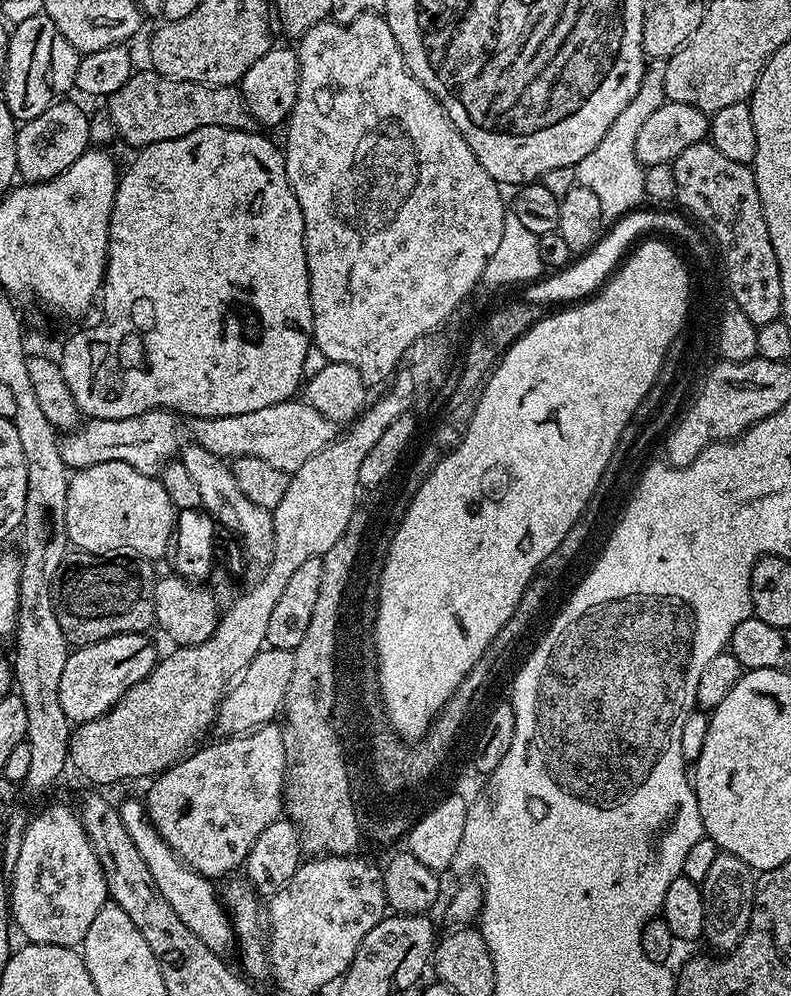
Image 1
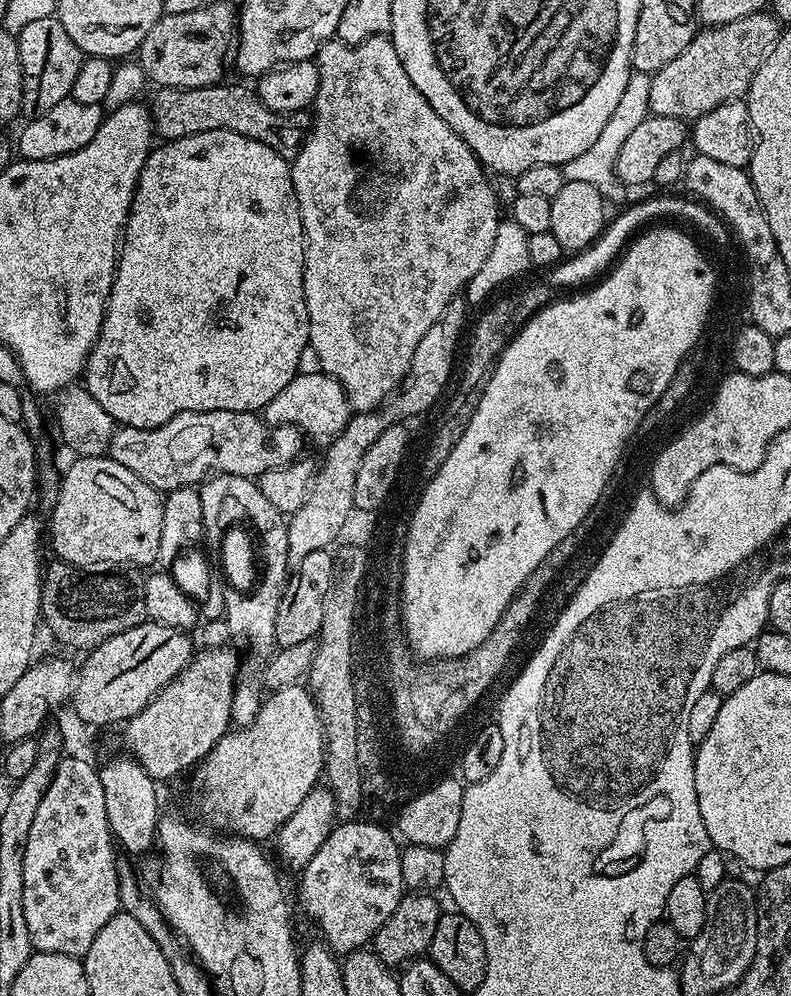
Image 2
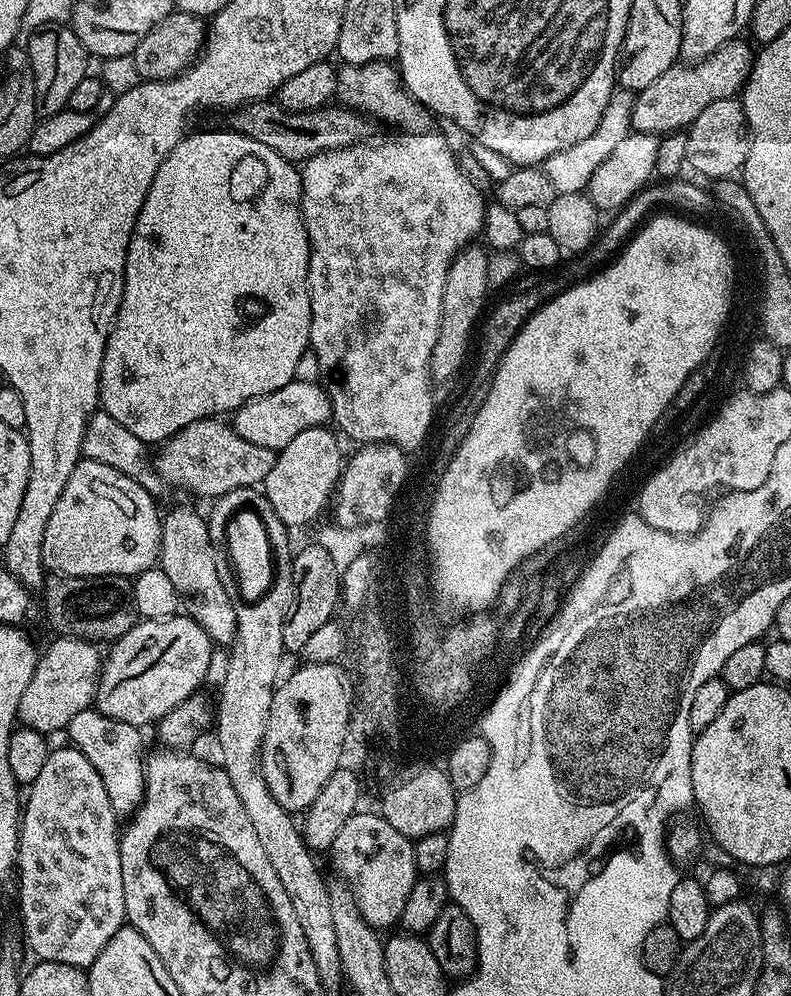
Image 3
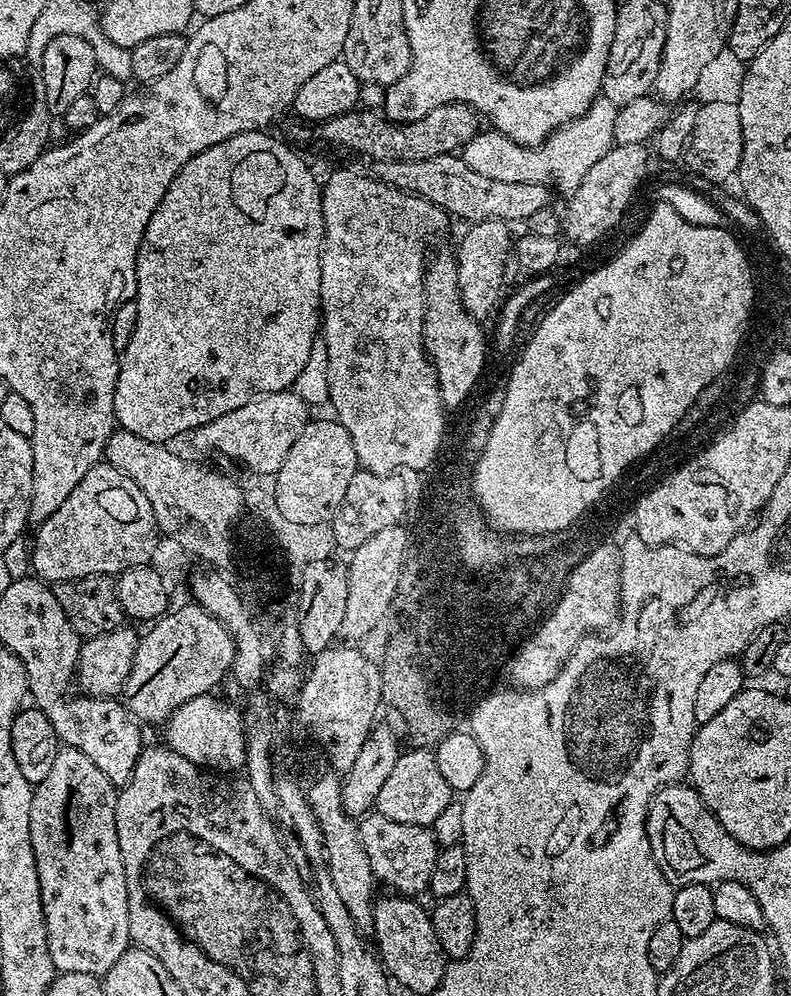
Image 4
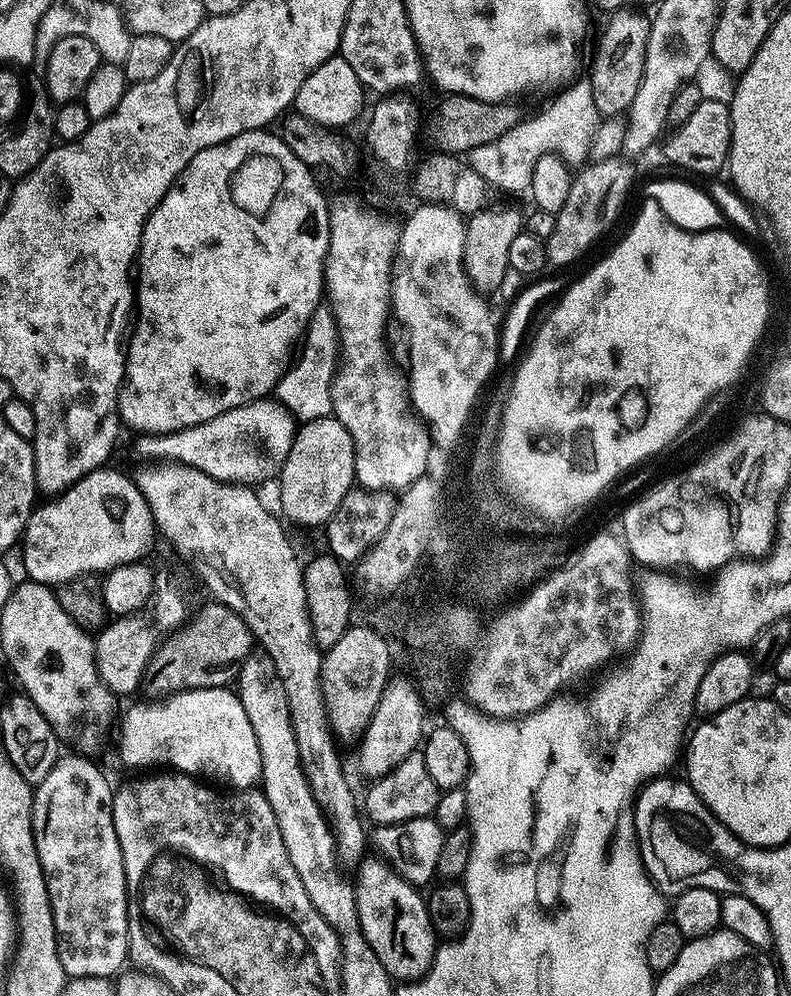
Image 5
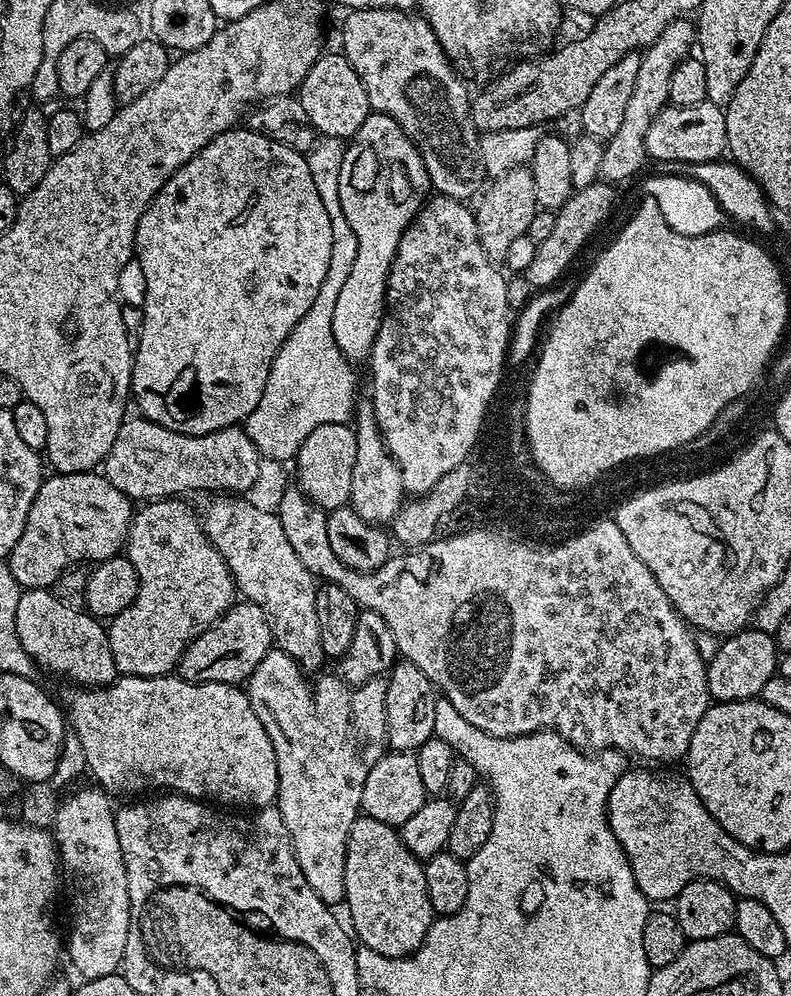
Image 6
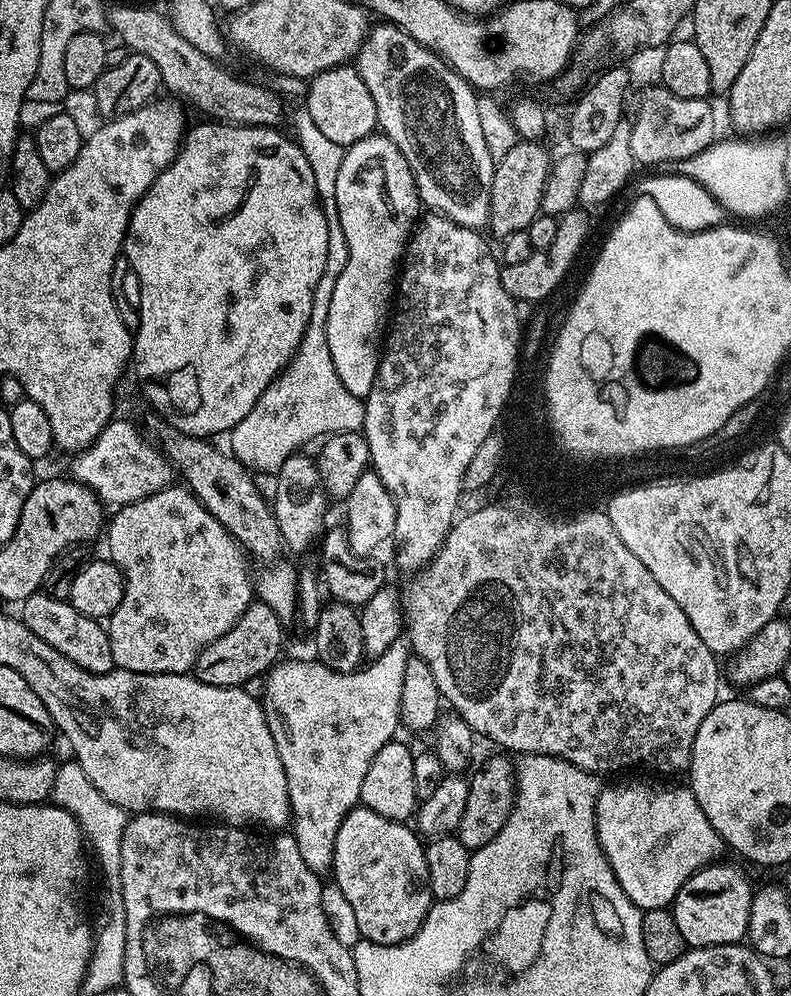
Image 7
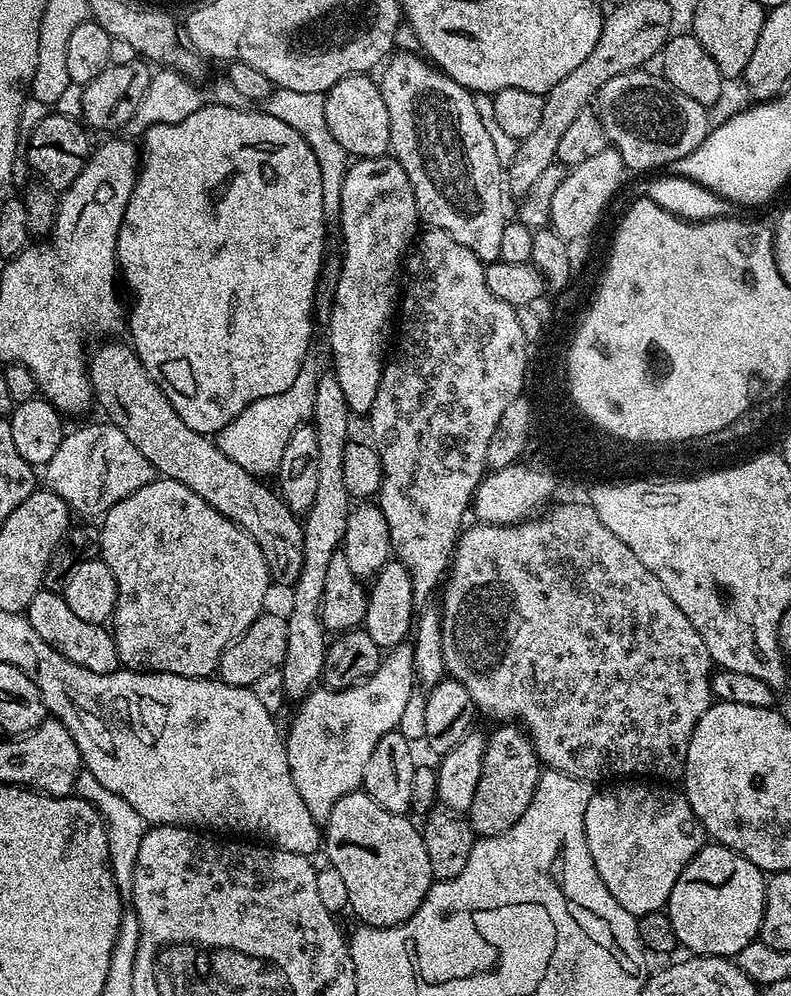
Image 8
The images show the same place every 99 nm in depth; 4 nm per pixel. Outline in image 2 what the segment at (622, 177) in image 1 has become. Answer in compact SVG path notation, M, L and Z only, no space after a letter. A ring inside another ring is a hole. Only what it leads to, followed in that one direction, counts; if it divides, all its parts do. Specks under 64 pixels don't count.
M633 71L631 78L626 82L626 90L622 90L618 107L614 109L614 114L610 114L606 127L598 133L597 140L584 153L578 154L578 158L570 158L570 162L562 165L565 181L590 182L590 185L596 186L605 198L611 198L616 191L621 191L622 185L616 179L618 153L622 150L626 137L650 115L648 107L651 81L649 73Z

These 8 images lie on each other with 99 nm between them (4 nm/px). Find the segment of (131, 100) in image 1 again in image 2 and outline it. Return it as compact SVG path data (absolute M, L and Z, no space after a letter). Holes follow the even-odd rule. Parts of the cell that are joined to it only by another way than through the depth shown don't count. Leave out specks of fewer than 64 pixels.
M228 83L212 84L209 88L160 88L150 103L155 135L170 141L199 132L226 130L254 138L254 142L270 146L270 150L291 162L304 145L312 127L312 116L307 111L275 112L262 106L251 87Z

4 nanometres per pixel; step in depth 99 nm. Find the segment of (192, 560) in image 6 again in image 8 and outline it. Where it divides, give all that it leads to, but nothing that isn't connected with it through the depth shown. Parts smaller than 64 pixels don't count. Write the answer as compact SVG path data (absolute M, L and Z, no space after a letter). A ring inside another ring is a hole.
M154 478L142 490L134 490L130 498L122 498L110 510L105 512L100 524L100 548L98 544L99 559L110 566L110 574L114 574L116 583L116 609L112 611L110 631L113 640L116 641L116 649L120 655L120 663L125 669L139 670L142 672L165 672L166 674L178 674L179 676L199 676L208 678L220 667L220 659L225 650L235 640L243 636L245 630L250 627L265 611L264 599L268 596L270 589L270 577L268 575L268 563L254 538L246 534L230 518L218 514L203 500L190 490L190 486L182 486L182 482Z

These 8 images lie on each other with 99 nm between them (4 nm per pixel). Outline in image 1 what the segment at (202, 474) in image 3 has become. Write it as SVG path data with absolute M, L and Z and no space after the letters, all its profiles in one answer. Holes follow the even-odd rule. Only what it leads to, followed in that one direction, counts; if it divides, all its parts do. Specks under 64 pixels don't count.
M300 398L279 400L277 404L262 406L262 410L254 410L251 414L200 418L195 424L195 443L206 446L206 450L215 456L262 458L262 462L270 462L270 466L289 474L296 472L306 458L314 458L318 450L332 443L338 435L336 421L327 420ZM153 410L130 418L88 420L59 437L62 462L66 462L70 470L98 466L98 462L126 462L126 466L134 466L134 470L142 474L156 476L169 459L177 455L175 419L171 411Z

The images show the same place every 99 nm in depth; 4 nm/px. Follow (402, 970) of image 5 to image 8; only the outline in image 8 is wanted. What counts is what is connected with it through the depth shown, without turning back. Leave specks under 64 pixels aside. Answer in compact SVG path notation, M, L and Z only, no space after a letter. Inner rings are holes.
M357 790L346 794L342 798L338 798L338 802L334 802L334 810L330 810L326 823L322 828L322 848L326 853L328 851L328 860L332 863L334 871L340 875L340 880L344 883L344 892L348 895L348 904L352 907L354 915L360 919L361 925L369 928L393 928L402 922L406 922L414 914L414 910L418 910L418 906L422 906L422 902L426 898L428 891L432 889L433 879L432 871L430 870L430 858L426 855L426 846L424 845L424 838L419 827L416 828L408 821L407 815L391 812L382 806L378 806L378 802L374 802L374 798L370 798L368 793L363 790Z

